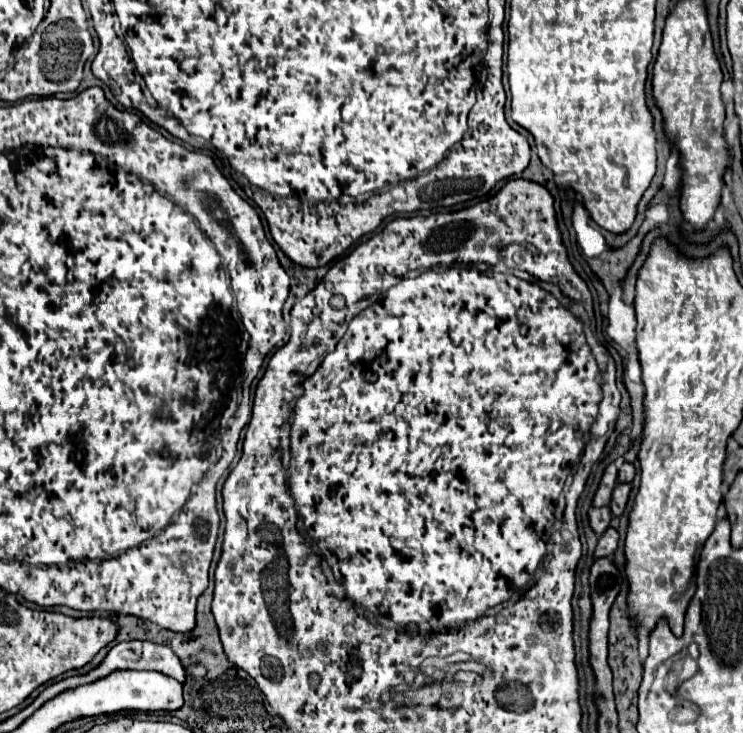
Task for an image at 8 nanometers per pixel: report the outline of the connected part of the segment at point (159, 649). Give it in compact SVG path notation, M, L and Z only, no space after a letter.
M130 640L130 642L118 642L108 654L106 658L102 660L102 664L94 670L90 670L88 674L80 674L80 676L70 676L70 678L64 678L60 682L54 682L52 686L44 688L44 698L54 698L56 694L60 694L62 690L68 690L72 686L78 686L78 684L88 684L92 682L94 678L100 678L104 674L110 674L112 670L156 670L156 672L162 672L166 676L172 676L176 678L178 682L184 682L186 678L186 672L178 660L178 656L168 648L168 646L162 646L162 644L154 644L154 642L140 642L140 640Z

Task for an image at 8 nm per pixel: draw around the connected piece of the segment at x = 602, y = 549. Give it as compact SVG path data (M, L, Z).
M608 528L608 530L600 536L600 540L598 540L598 546L596 546L596 550L594 550L594 556L596 556L596 558L612 556L614 550L618 548L618 540L620 540L620 536L618 536L616 528Z

